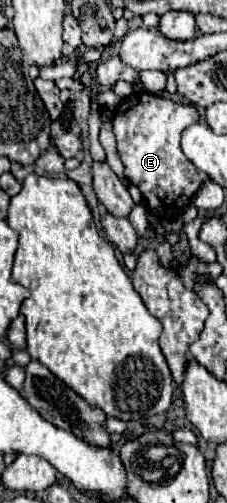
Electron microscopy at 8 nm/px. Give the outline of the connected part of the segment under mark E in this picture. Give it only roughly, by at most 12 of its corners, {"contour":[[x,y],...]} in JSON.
{"contour":[[150,92],[112,118],[146,208],[178,216],[208,176],[180,150],[194,106]]}

